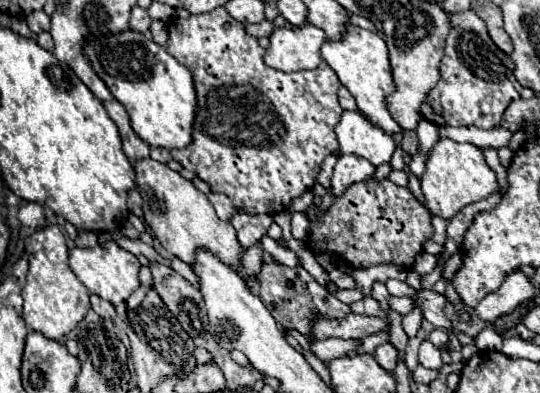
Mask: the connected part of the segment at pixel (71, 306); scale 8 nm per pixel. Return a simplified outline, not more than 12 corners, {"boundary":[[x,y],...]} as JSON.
{"boundary":[[51,225],[25,239],[23,319],[61,341],[91,309]]}

